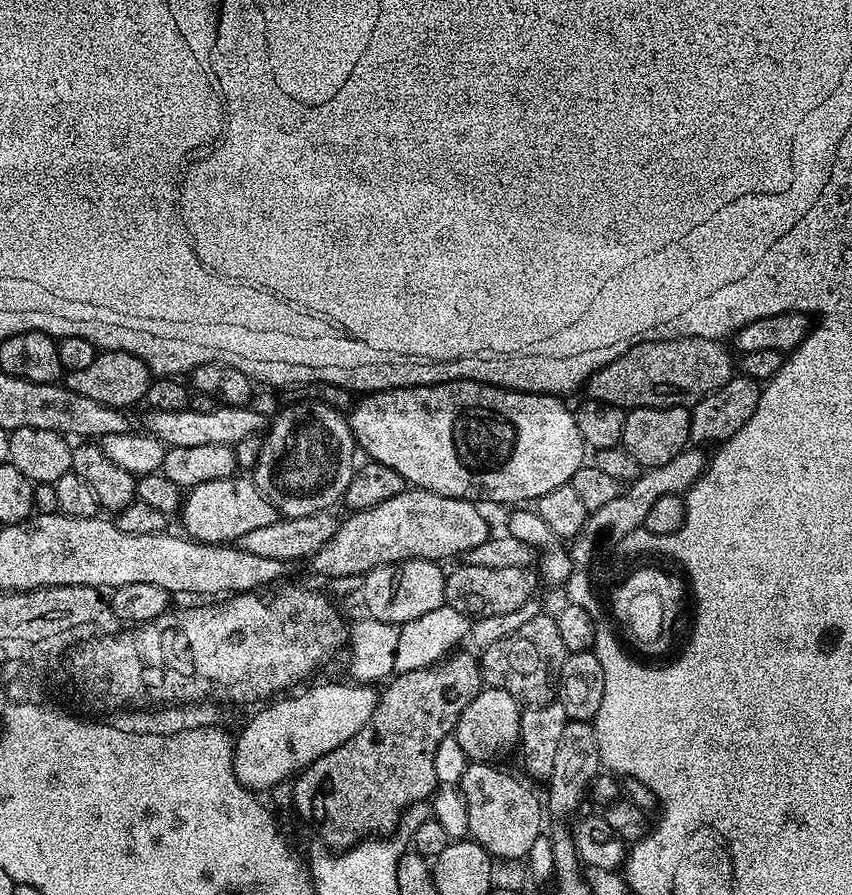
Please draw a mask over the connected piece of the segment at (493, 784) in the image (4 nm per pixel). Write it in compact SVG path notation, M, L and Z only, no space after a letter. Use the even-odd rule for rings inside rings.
M472 762L467 766L469 768L460 776L458 789L466 804L466 815L469 819L469 837L482 845L488 851L489 856L497 861L520 859L523 861L530 852L532 845L534 845L534 840L542 833L542 826L540 826L541 797L539 800L522 781L515 780L510 773L496 768L500 766L495 763Z

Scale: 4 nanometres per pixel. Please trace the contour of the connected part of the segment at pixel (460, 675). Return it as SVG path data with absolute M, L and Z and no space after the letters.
M456 650L439 664L422 670L410 670L393 675L383 685L379 693L374 714L370 722L342 746L322 754L311 766L295 777L296 789L290 792L290 800L296 803L296 812L304 820L309 820L316 827L321 841L333 850L352 848L360 841L388 834L400 820L400 812L407 810L411 804L426 801L437 791L436 755L444 744L444 739L451 737L456 730L462 710L474 702L482 687L480 665L471 651Z

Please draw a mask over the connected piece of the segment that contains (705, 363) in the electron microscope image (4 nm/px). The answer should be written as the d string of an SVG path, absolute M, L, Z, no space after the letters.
M698 337L642 342L593 374L586 385L587 399L625 410L694 405L734 375L733 353L723 346L720 340Z

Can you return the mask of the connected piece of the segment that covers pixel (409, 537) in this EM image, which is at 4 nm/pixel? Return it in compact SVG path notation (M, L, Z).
M409 487L402 494L394 494L394 498L389 498L387 502L381 502L370 510L352 512L345 520L341 519L334 538L330 538L330 542L326 542L326 546L322 546L322 550L310 558L310 565L318 575L333 578L344 575L363 576L378 566L397 564L403 560L445 562L451 556L463 557L474 550L474 546L482 546L482 542L486 542L490 535L487 518L476 508L479 507L470 500L459 500Z

